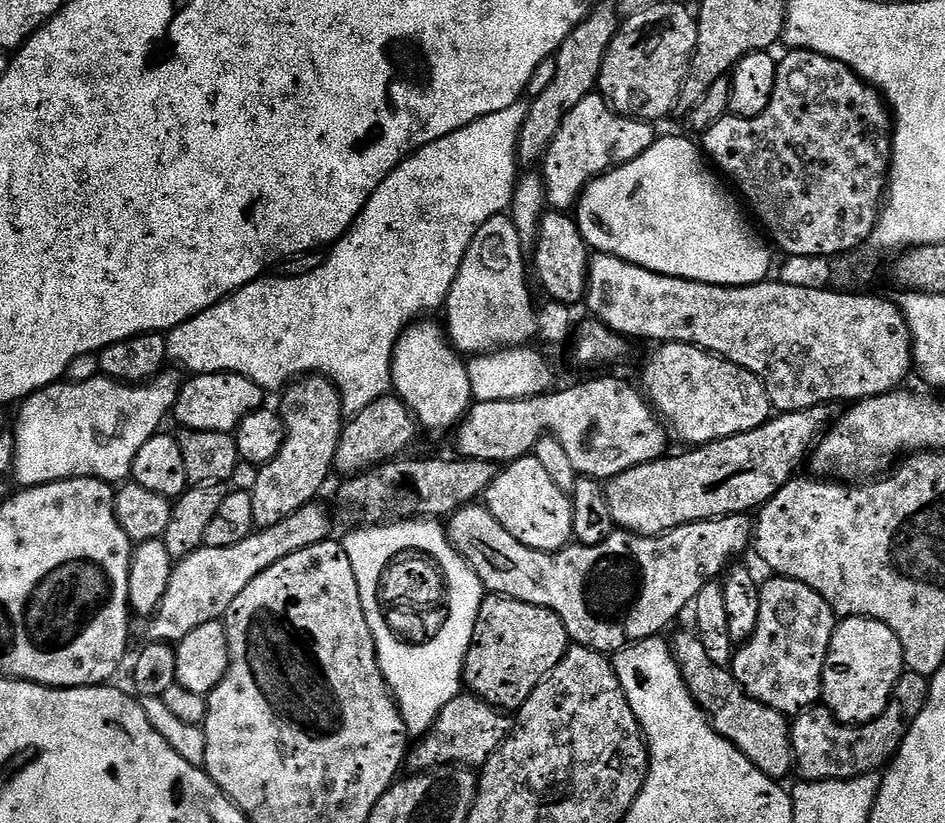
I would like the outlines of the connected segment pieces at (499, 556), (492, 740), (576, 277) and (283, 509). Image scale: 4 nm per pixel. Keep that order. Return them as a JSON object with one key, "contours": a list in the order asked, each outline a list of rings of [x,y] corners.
{"contours":[[[[473,502],[452,513],[446,531],[456,553],[470,565],[474,574],[478,574],[489,593],[549,608],[566,626],[573,645],[615,654],[639,640],[660,636],[663,628],[670,627],[679,618],[680,611],[695,601],[698,590],[713,583],[733,563],[732,556],[753,543],[754,524],[748,519],[744,514],[719,516],[716,520],[683,524],[657,537],[635,536],[632,532],[616,530],[610,538],[606,538],[606,542],[598,542],[598,546],[593,548],[573,543],[561,552],[539,552],[522,546],[518,538],[506,534],[487,507]]],[[[461,694],[446,702],[438,718],[420,740],[411,745],[406,757],[406,768],[409,773],[429,772],[444,764],[459,764],[473,770],[479,769],[500,748],[500,744],[512,730],[513,721],[508,720],[503,711],[492,708],[485,700],[471,694]]],[[[545,211],[544,217],[541,218],[540,225],[538,226],[534,251],[536,251],[536,274],[534,270],[534,276],[535,279],[536,276],[540,279],[540,284],[544,287],[545,294],[548,295],[547,299],[557,304],[566,304],[569,306],[575,306],[579,300],[581,303],[588,291],[590,249],[582,238],[575,219],[568,212]]],[[[315,374],[301,376],[283,389],[283,396],[284,401],[278,405],[284,423],[282,450],[278,450],[278,454],[269,464],[259,465],[256,481],[250,489],[254,502],[254,525],[257,529],[269,528],[274,526],[274,522],[282,522],[282,518],[290,518],[294,510],[313,503],[319,497],[316,495],[323,490],[328,475],[333,475],[340,433],[346,420],[345,413],[340,407],[340,392],[325,376]]]]}

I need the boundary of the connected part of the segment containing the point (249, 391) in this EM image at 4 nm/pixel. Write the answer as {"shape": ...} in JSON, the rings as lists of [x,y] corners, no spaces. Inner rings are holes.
{"shape":[[[215,372],[214,374],[193,375],[185,379],[180,386],[180,393],[176,399],[174,409],[174,420],[180,423],[181,429],[193,428],[194,430],[210,430],[211,432],[235,433],[237,426],[246,418],[246,414],[257,412],[258,409],[265,407],[266,393],[264,389],[257,386],[253,380],[246,378],[242,374],[233,372]]]}

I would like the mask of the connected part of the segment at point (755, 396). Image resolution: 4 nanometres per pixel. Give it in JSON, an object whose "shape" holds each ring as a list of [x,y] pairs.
{"shape":[[[664,342],[657,348],[660,349],[645,362],[639,383],[671,435],[685,440],[688,443],[685,445],[703,446],[749,432],[773,415],[763,382],[734,362],[715,356],[697,344]]]}

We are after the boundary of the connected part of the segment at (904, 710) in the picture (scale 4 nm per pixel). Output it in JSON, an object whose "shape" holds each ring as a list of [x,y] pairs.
{"shape":[[[905,670],[894,686],[886,710],[865,724],[842,724],[836,715],[823,706],[813,706],[791,721],[792,759],[799,779],[849,780],[862,774],[880,772],[892,763],[896,751],[902,746],[914,718],[922,714],[928,701],[929,677]]]}

